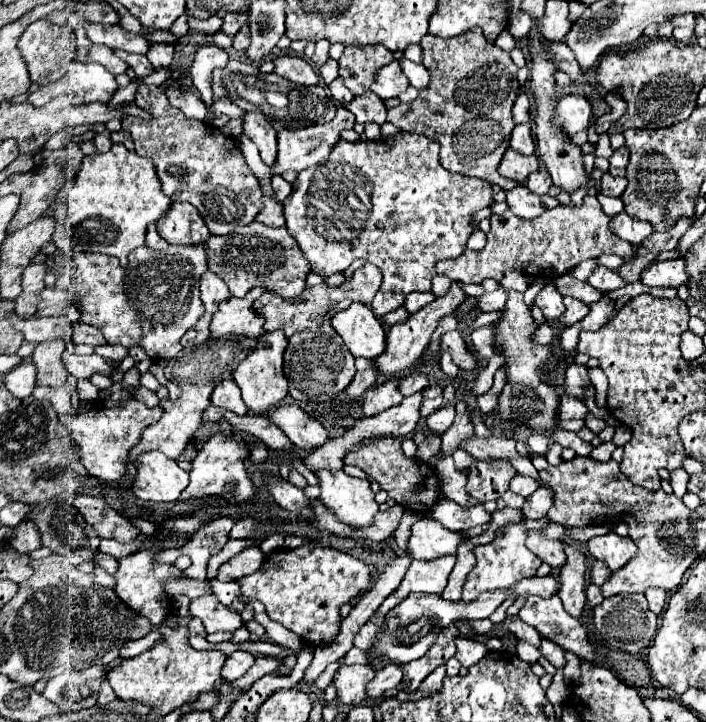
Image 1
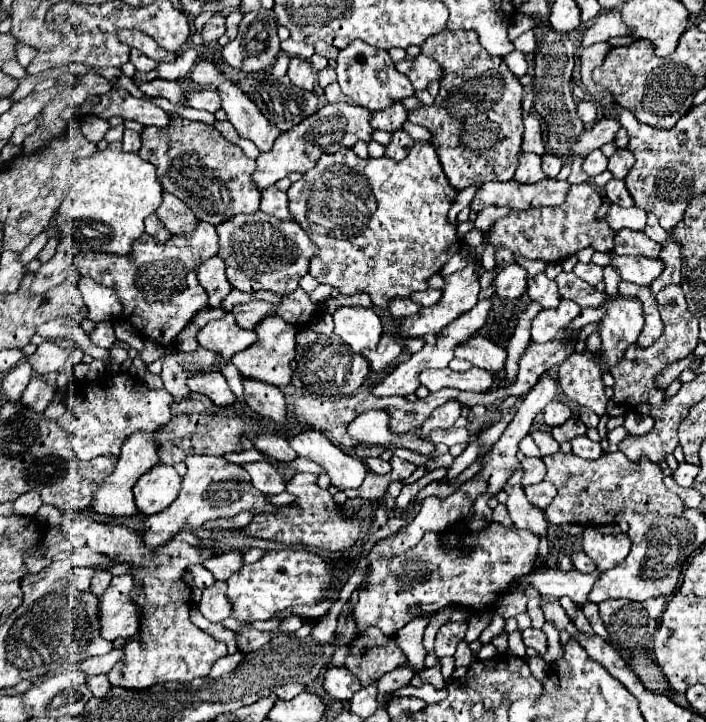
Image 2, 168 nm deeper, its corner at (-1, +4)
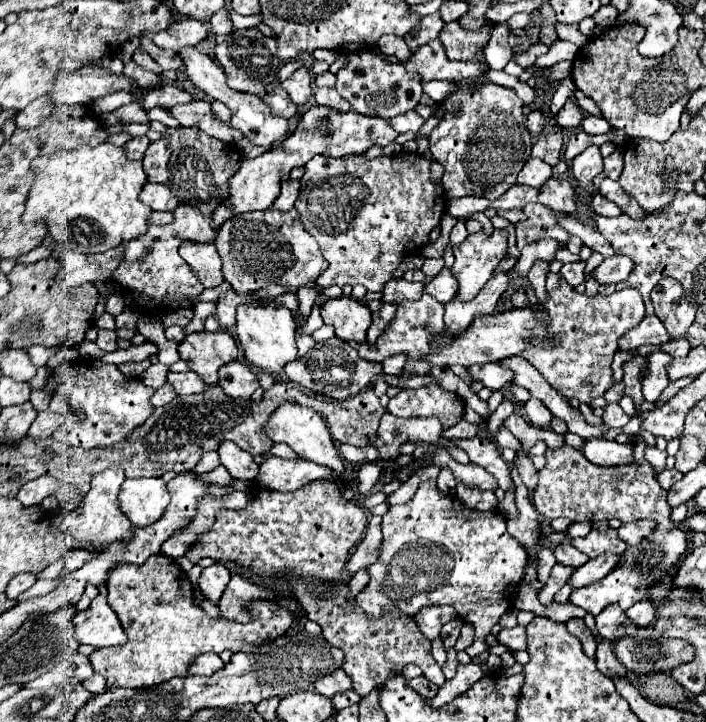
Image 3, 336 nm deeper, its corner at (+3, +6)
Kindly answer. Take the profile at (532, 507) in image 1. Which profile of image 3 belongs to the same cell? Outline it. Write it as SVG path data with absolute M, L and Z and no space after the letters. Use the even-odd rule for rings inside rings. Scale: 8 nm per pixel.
M523 446L517 450L515 462L517 462L517 470L519 470L519 476L521 476L523 484L527 486L529 492L533 492L533 490L535 490L535 484L537 484L537 470L535 470L535 466L531 464L529 454L523 450Z

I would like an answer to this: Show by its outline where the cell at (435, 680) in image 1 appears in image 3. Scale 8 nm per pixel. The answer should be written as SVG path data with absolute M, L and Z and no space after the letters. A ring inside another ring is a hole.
M419 676L419 678L413 678L413 680L409 680L409 684L411 684L411 688L415 690L415 692L419 692L423 698L433 698L435 694L437 694L437 686L435 684L431 684L425 676Z

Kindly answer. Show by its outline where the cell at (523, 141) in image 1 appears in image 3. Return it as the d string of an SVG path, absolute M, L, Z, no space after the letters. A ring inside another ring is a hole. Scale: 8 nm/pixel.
M533 110L529 116L527 116L527 130L533 134L533 136L537 136L537 134L541 134L543 132L543 114L539 112L539 110Z

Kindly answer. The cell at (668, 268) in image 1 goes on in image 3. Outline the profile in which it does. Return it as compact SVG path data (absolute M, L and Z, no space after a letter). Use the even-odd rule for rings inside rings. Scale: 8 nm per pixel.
M611 256L605 258L593 272L591 276L599 282L599 284L615 284L615 282L623 282L627 280L629 272L633 270L633 260L627 256Z

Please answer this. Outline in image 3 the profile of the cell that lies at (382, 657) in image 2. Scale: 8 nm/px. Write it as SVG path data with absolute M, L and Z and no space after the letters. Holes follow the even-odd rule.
M309 482L295 492L271 492L269 488L253 486L251 492L253 500L245 508L221 510L209 532L197 536L197 540L189 544L185 556L191 562L193 558L199 560L205 556L221 562L233 562L259 578L287 578L287 582L291 584L291 592L295 594L295 600L303 606L307 618L323 628L323 636L329 644L345 652L343 670L351 676L353 690L359 696L367 696L371 690L379 688L379 684L383 684L389 674L399 672L407 662L417 664L423 670L425 678L429 678L437 686L443 686L445 676L441 672L441 666L431 656L431 642L421 634L413 618L403 616L403 612L395 608L383 612L383 618L371 620L367 612L357 606L355 598L349 596L351 574L345 570L345 564L349 560L351 548L355 548L363 538L365 510L359 504L345 500L341 490L333 482ZM313 580L319 586L311 586Z

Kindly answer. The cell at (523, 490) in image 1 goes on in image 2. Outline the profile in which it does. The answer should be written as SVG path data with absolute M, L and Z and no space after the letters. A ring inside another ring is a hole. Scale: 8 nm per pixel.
M525 458L521 462L521 466L523 466L523 486L537 484L537 482L543 480L543 476L545 476L543 460L539 460L539 458Z

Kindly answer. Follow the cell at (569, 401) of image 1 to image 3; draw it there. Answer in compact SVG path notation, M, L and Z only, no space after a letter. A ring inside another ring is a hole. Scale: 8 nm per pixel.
M531 398L527 404L525 404L525 412L527 412L527 418L533 426L539 426L539 428L547 428L549 422L551 422L551 412L547 412L547 406L541 402L541 400L535 400Z

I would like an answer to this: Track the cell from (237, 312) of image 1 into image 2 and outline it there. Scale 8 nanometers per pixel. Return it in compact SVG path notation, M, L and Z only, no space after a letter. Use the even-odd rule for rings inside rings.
M225 312L225 316L219 320L207 322L197 334L201 346L221 354L221 360L215 366L229 362L233 354L251 346L255 338L257 334L253 330L243 330L241 326L235 326L235 318L231 312Z

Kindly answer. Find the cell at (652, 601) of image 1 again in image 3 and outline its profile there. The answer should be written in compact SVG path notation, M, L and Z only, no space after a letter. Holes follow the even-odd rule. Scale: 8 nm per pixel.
M641 600L641 602L633 604L629 610L625 610L625 614L631 620L631 624L635 624L637 628L643 628L655 620L655 608L649 600Z

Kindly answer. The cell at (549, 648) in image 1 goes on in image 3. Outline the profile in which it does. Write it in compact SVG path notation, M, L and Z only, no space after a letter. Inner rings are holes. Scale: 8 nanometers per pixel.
M515 626L515 628L501 628L501 632L497 634L497 642L503 644L505 648L509 648L511 652L515 650L525 650L527 642L525 642L525 628L523 626Z

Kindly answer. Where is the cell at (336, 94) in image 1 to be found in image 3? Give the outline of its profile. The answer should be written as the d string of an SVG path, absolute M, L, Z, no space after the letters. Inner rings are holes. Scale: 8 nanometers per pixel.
M317 88L317 92L315 92L315 102L317 102L319 106L327 106L327 108L333 108L333 110L339 110L339 112L351 110L349 102L347 102L335 88Z

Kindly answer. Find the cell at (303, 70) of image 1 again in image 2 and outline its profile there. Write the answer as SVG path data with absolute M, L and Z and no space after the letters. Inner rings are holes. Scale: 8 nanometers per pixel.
M291 58L289 62L289 70L287 70L287 76L291 78L291 82L299 88L305 88L305 90L313 90L313 82L315 82L315 70L311 68L311 64L307 60L301 60L301 58Z

